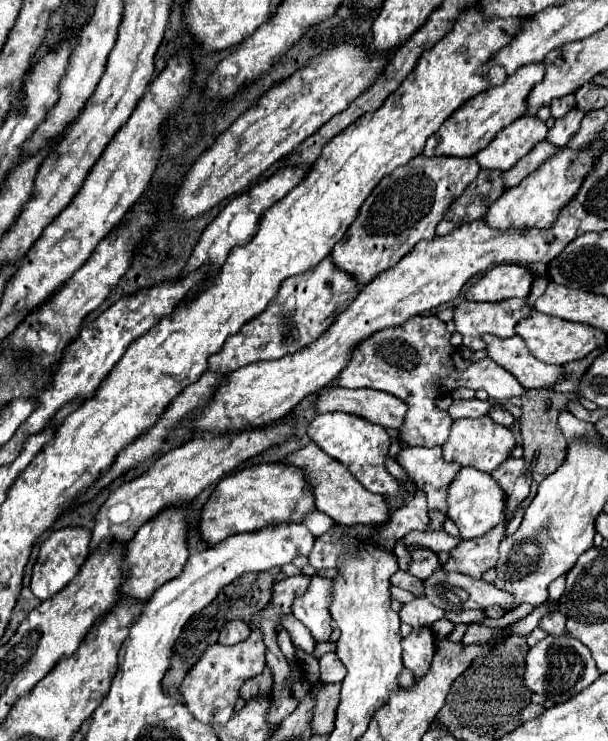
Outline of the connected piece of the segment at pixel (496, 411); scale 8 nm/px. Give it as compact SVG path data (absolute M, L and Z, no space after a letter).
M498 404L492 406L490 416L492 416L494 422L498 422L498 424L502 424L502 426L510 426L510 424L514 422L514 416L512 416L506 408L502 408L502 406L498 406Z

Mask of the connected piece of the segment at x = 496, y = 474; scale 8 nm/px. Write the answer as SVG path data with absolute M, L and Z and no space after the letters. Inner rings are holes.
M506 458L496 470L490 474L506 496L506 522L512 520L512 512L522 504L522 500L530 492L530 470L522 458Z

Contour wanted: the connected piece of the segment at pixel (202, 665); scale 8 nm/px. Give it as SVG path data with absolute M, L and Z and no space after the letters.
M252 626L252 634L244 642L238 642L236 646L224 646L224 644L208 646L208 650L190 668L190 672L186 674L186 678L178 688L182 694L182 702L184 706L188 706L190 714L204 724L228 722L232 718L240 686L246 680L262 674L266 666L264 652L266 652L266 646L262 642L262 630L258 626Z

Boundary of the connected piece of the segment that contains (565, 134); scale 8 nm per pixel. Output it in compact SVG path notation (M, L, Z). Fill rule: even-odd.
M572 108L564 118L556 118L554 126L548 130L546 140L558 148L566 146L574 138L574 134L580 130L582 118L584 118L584 112L578 108Z

